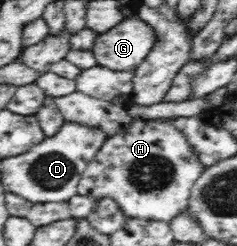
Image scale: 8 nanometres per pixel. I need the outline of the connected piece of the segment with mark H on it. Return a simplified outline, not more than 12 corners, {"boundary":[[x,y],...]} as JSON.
{"boundary":[[170,120],[106,138],[77,194],[171,221],[204,172]]}

